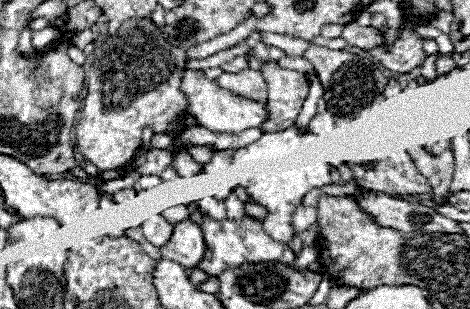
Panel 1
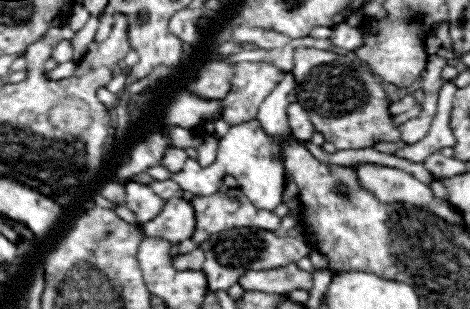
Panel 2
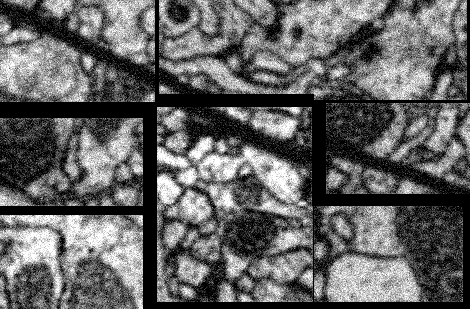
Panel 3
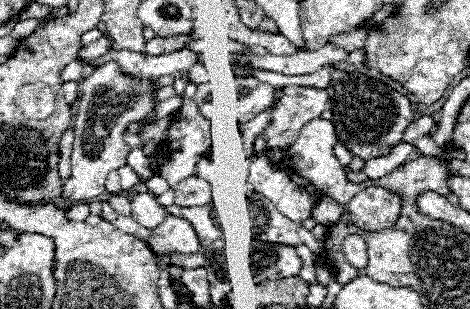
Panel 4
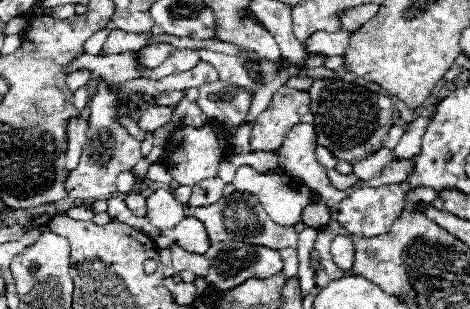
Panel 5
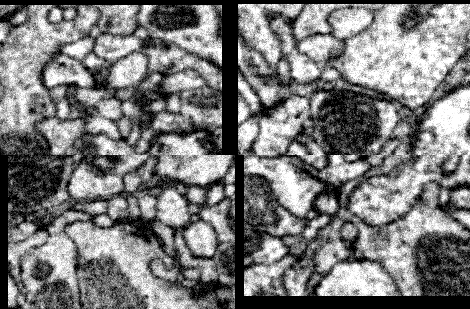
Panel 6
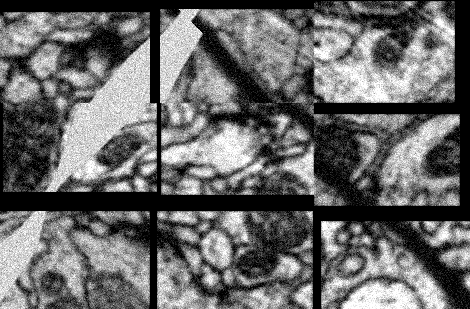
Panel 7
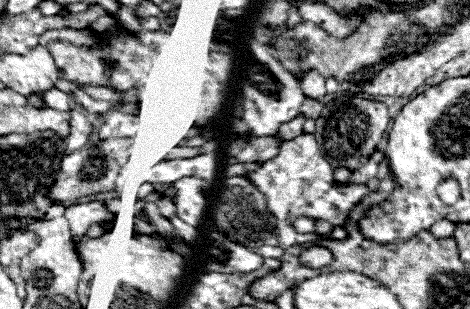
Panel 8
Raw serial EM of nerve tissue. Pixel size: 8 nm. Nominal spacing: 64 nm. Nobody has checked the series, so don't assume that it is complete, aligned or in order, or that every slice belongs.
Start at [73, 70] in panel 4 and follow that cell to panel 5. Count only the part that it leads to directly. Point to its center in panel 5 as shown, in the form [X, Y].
[76, 80]

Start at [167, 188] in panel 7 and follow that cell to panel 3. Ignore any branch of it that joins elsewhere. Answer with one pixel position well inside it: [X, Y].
[126, 196]

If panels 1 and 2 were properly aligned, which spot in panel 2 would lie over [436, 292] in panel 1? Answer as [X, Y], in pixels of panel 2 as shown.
[433, 294]

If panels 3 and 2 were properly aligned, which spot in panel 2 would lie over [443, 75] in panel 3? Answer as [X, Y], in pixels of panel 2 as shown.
[439, 54]

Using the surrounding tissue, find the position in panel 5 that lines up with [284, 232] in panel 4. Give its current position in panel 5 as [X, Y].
[271, 233]

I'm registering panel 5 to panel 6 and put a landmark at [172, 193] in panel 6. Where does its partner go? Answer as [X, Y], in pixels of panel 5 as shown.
[165, 193]

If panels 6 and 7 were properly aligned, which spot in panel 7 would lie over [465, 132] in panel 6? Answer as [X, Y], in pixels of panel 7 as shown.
[444, 157]

